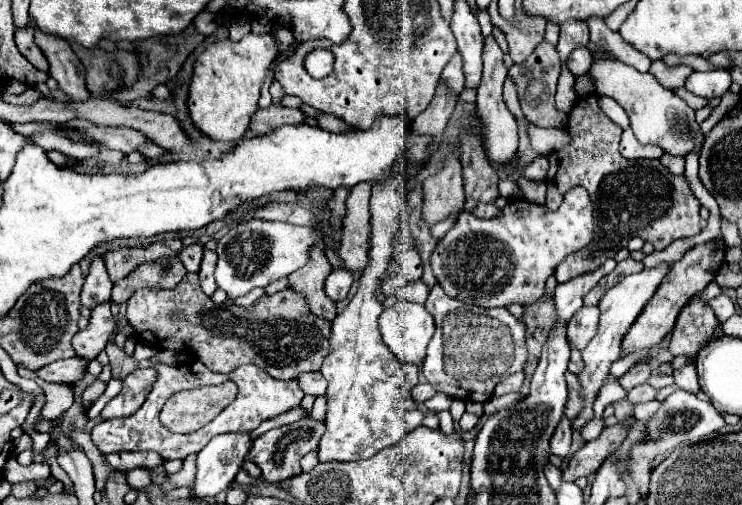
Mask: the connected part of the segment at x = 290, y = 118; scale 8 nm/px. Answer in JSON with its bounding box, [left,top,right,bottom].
[249,106,305,136]

